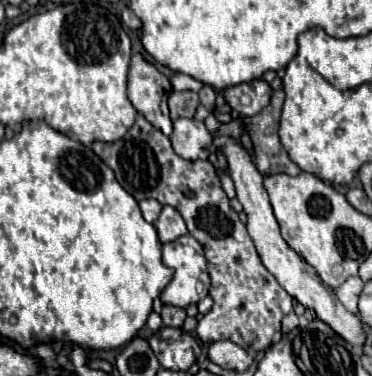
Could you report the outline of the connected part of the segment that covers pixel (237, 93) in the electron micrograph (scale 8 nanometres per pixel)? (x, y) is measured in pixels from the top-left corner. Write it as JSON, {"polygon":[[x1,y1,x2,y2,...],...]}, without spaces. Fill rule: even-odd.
{"polygon":[[257,79,257,81,249,81,249,83,241,83,241,85,223,89,223,97,237,113,253,117,265,105,269,105,271,87,269,87,269,83]]}

